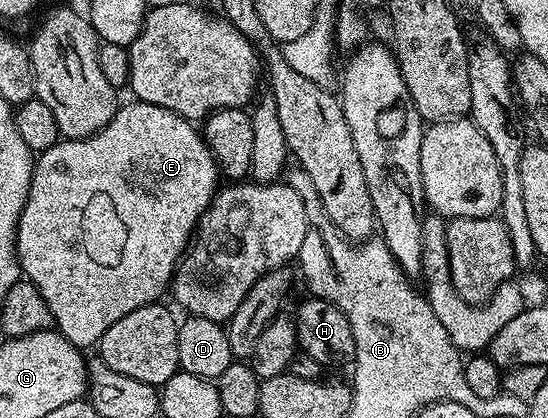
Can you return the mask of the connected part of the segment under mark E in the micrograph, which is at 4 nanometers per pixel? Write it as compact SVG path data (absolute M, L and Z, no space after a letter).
M130 100L130 105L122 104L117 114L95 135L83 139L58 139L47 151L43 151L33 163L33 174L27 191L27 203L19 215L17 224L17 262L21 264L24 280L29 281L43 295L47 307L53 316L53 324L58 333L62 333L71 344L78 347L96 346L102 335L111 327L111 323L119 323L123 315L131 315L144 305L160 302L166 296L173 280L173 271L181 260L186 249L195 237L200 219L213 201L213 194L218 192L219 170L213 153L205 145L204 136L194 122L180 117L167 107L155 107L155 103Z

